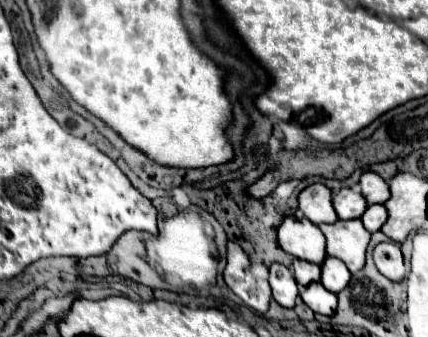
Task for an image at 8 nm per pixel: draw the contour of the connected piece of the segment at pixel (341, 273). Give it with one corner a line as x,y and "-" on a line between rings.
326,257
322,263
320,283
332,293
340,293
348,285
348,281
350,281
350,271
346,269
346,265
340,259

